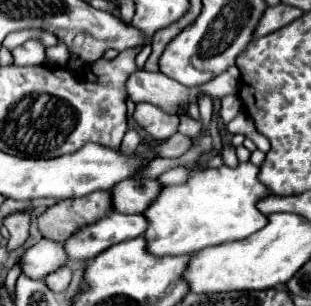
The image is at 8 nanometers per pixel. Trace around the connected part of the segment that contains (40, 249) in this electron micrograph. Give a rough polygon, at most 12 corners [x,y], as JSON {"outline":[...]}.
{"outline":[[44,238],[16,264],[40,280],[66,264],[62,244]]}

